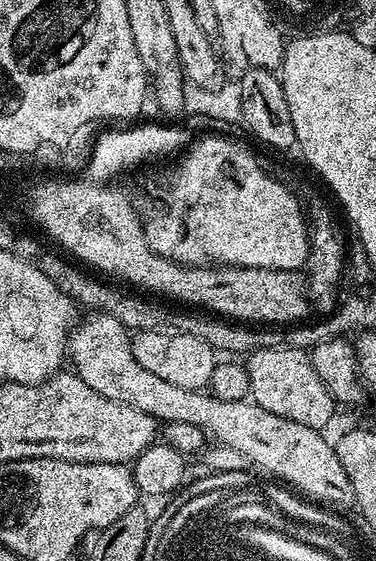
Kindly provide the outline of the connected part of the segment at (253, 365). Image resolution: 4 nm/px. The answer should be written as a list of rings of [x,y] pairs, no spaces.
[[[286,346],[258,349],[247,356],[246,366],[251,402],[269,413],[278,413],[278,417],[286,417],[286,421],[298,421],[298,425],[323,432],[338,410],[336,400],[326,385],[322,385],[322,377],[314,373],[312,357],[307,350]]]

